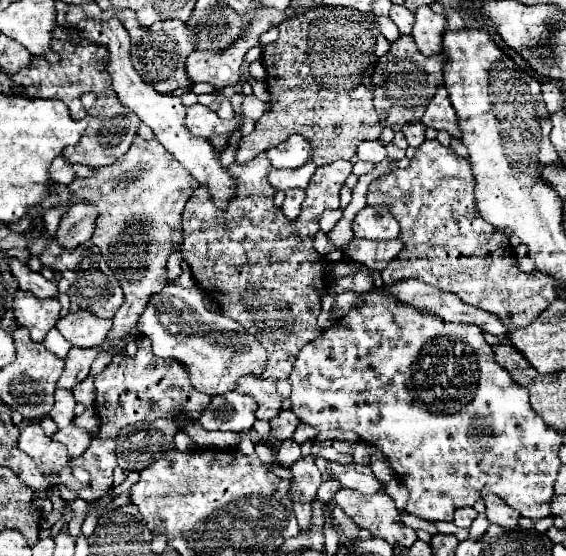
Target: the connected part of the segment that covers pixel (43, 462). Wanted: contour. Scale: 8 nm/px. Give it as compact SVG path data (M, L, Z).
M28 424L20 432L18 448L24 450L36 462L38 470L44 476L60 474L60 470L70 462L70 454L66 452L66 446L48 438L40 428L40 424Z

